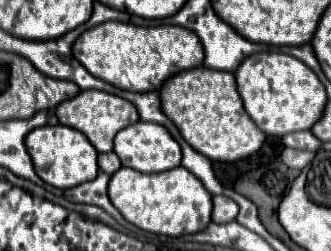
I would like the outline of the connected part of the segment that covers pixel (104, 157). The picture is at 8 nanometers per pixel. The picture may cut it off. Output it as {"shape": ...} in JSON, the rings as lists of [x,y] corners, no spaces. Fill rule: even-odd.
{"shape":[[[114,152],[100,154],[100,156],[98,156],[98,166],[100,166],[100,170],[102,170],[102,172],[106,172],[106,174],[114,174],[116,170],[120,170],[120,168],[122,168],[120,158],[118,158]]]}

